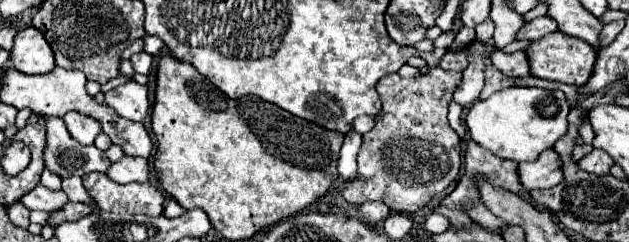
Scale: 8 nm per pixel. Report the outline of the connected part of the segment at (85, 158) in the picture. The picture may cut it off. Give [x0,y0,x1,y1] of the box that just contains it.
[44,116,110,178]

